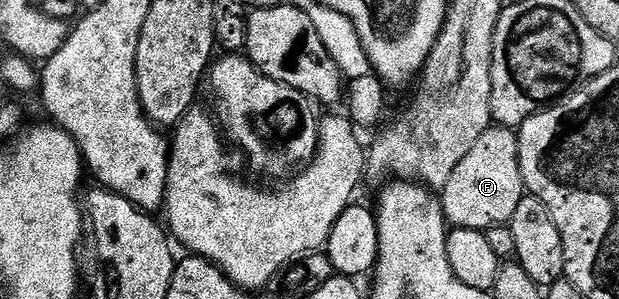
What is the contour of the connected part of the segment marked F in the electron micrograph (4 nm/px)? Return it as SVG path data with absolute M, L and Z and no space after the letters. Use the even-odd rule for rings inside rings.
M496 127L477 138L469 154L457 162L453 174L449 174L441 189L443 213L452 229L467 228L483 232L498 224L510 225L525 195L523 171L519 165L521 140L515 136L518 135L510 128Z

